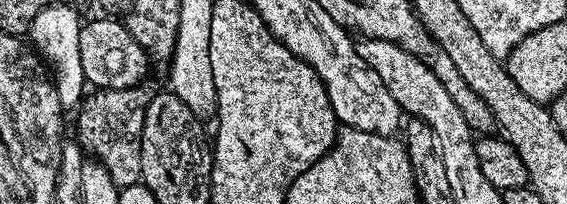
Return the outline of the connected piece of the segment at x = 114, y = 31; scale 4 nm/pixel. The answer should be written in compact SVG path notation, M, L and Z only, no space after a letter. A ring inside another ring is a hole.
M97 16L97 19L91 20L80 25L78 32L78 45L80 47L81 68L84 81L96 89L129 89L136 88L142 82L143 78L149 72L151 59L144 48L129 34L126 25L116 17Z

